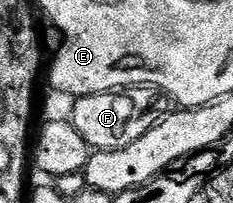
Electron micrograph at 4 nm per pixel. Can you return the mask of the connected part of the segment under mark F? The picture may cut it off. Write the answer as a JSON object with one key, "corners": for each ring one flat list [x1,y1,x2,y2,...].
{"corners":[[132,87,109,93,94,93,74,98,69,120,85,139,88,150,113,151,137,143,145,131,149,131,168,112,169,105,156,90,150,87]]}

